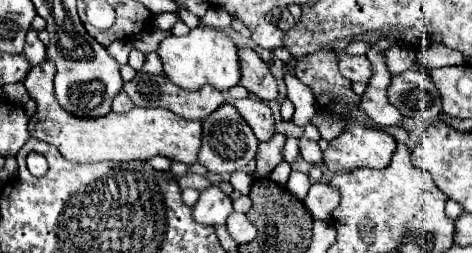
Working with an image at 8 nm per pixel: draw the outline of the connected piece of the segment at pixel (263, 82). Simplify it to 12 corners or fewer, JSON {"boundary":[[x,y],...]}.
{"boundary":[[240,50],[240,84],[266,102],[278,98],[272,72],[254,50]]}

